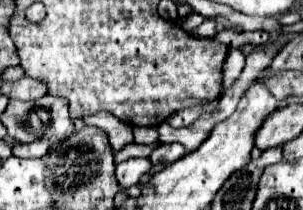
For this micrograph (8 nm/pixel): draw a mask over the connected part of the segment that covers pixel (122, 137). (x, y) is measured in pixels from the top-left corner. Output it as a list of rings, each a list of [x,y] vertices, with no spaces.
[[[97,112],[91,116],[83,118],[87,126],[97,126],[101,130],[105,130],[109,134],[109,142],[115,150],[121,150],[125,144],[133,142],[133,134],[131,134],[131,126],[127,126],[125,122],[121,122],[119,118],[115,118],[113,114],[107,112]]]

